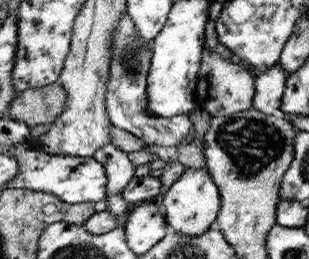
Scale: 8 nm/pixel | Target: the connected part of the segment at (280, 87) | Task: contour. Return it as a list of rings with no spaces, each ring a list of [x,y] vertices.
[[[281,63],[274,64],[268,71],[256,77],[256,95],[254,109],[266,115],[276,115],[281,107],[281,99],[285,93],[288,75]]]

